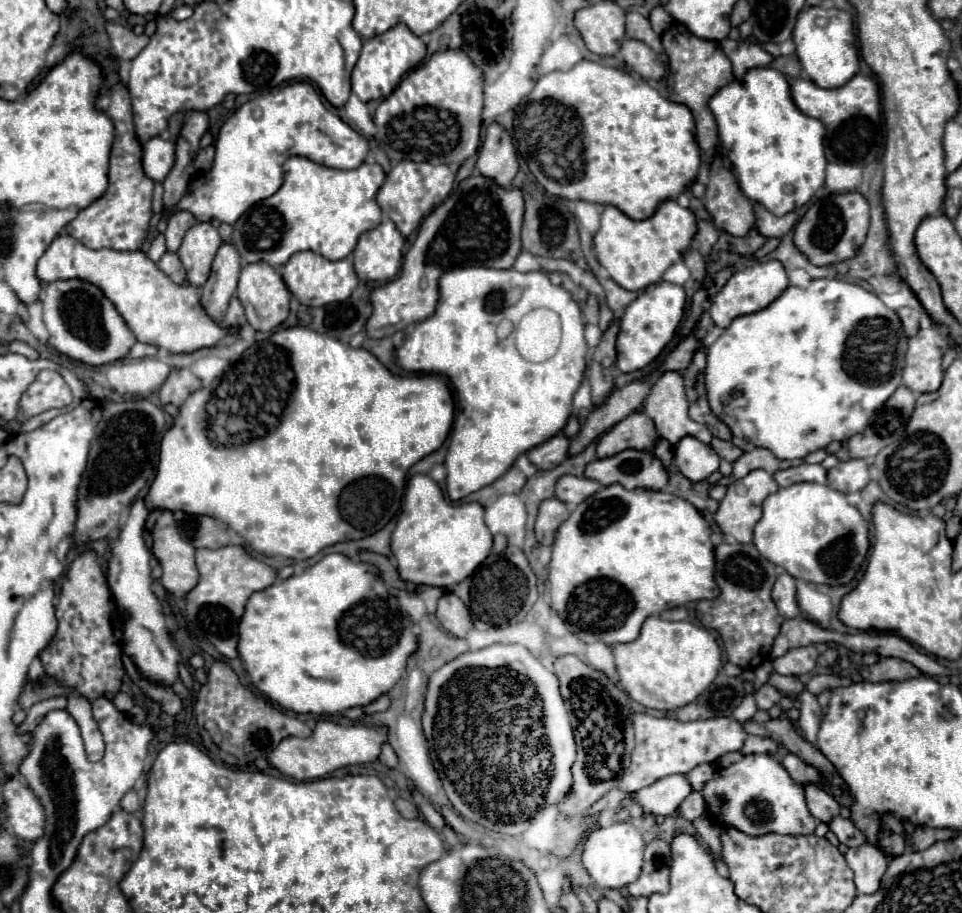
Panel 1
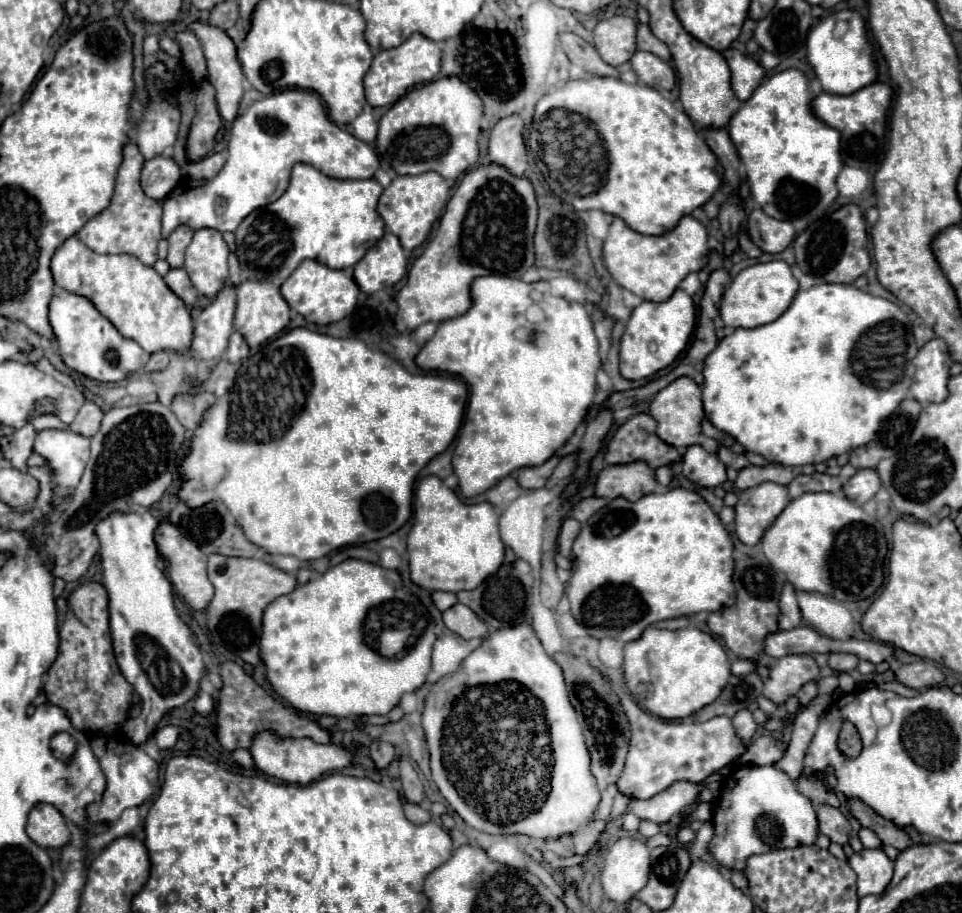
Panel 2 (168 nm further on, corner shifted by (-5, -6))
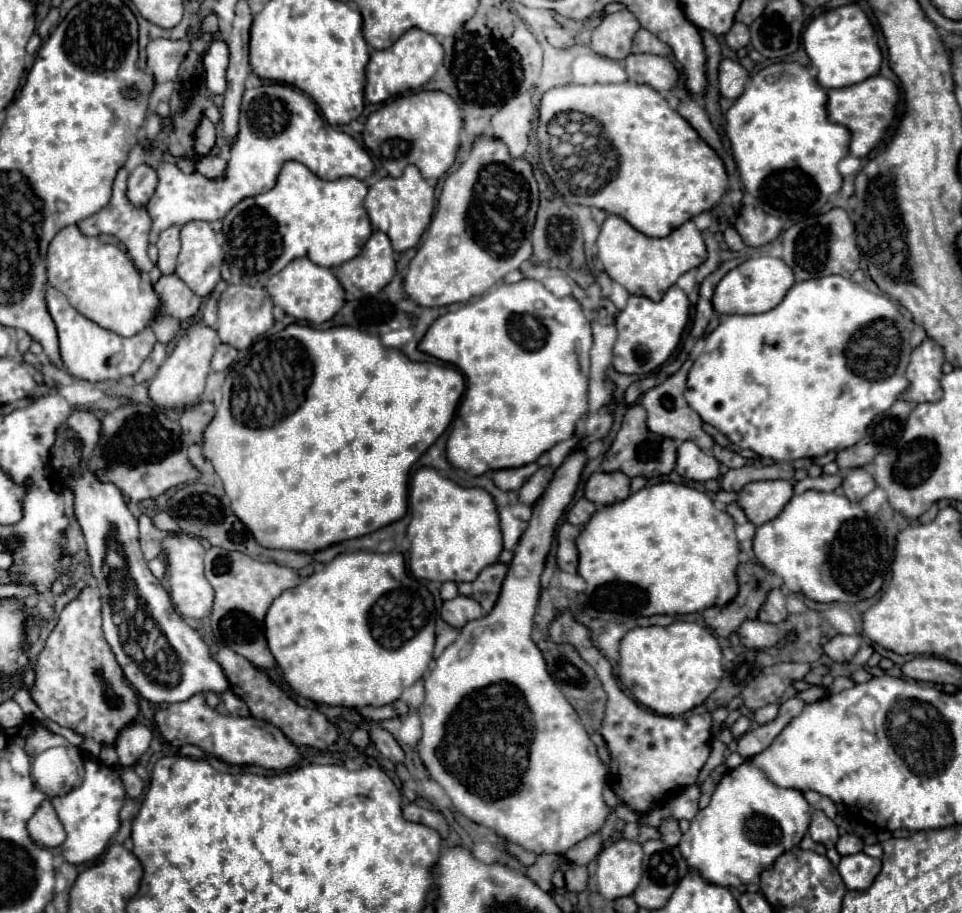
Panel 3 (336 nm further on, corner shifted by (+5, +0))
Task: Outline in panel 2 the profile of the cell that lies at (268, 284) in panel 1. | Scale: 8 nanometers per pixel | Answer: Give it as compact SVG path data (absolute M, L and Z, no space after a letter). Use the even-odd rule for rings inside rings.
M247 280L237 288L237 308L235 308L233 324L235 324L235 330L243 334L249 348L255 348L287 328L289 306L281 296L279 288L273 286L269 280Z

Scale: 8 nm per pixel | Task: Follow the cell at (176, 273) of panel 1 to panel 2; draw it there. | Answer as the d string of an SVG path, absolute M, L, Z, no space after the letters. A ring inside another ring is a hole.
M183 268L169 270L169 274L165 276L165 282L171 288L171 292L177 294L183 300L183 304L187 308L199 306L199 294L197 294L195 286L191 284L191 280L189 280L189 276L187 276L187 272Z

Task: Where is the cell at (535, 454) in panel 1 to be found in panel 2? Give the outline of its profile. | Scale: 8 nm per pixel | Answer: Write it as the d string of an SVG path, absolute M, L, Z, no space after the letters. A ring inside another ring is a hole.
M553 456L553 458L549 458L549 460L547 460L545 464L541 464L541 466L521 468L521 470L517 472L517 482L519 482L519 486L521 486L521 488L527 488L527 490L543 488L545 482L547 482L547 478L551 476L553 468L557 466L557 462L559 462L559 458Z

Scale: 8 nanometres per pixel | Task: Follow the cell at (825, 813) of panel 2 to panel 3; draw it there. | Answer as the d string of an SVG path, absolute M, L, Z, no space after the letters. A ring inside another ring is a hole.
M815 810L813 816L811 816L811 826L809 826L809 834L815 842L821 842L825 844L827 848L833 848L839 840L839 832L837 832L837 826L831 818L825 816L825 812L821 810Z

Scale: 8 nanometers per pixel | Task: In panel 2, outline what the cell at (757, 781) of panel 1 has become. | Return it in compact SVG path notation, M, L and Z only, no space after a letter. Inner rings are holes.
M743 766L723 780L723 794L713 810L713 838L709 842L709 854L725 868L745 872L747 858L753 854L765 854L781 848L811 846L817 840L817 816L811 800L797 792L793 780L775 766Z

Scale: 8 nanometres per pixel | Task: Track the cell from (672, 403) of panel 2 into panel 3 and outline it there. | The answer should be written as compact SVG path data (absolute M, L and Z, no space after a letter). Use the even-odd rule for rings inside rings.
M687 360L673 376L669 376L663 384L647 390L641 398L641 404L643 408L647 410L647 428L659 436L665 436L665 438L671 438L671 440L677 440L677 442L685 442L685 440L693 440L699 448L703 448L705 452L711 450L713 446L713 438L701 430L701 418L697 416L697 412L693 412L689 408L689 404L685 402L683 398L683 392L685 392L685 384L687 384L687 374L691 370L691 364L693 360Z

